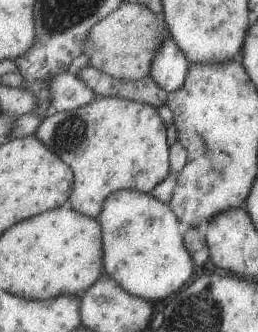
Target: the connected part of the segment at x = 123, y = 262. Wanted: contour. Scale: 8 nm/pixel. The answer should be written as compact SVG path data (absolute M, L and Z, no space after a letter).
M125 189L112 192L107 200L104 200L102 212L96 220L102 228L104 272L129 294L156 304L161 300L168 300L172 292L178 292L184 284L189 284L197 276L198 269L185 247L176 214L172 212L169 204L160 202L151 194Z

